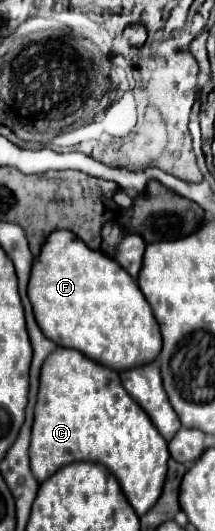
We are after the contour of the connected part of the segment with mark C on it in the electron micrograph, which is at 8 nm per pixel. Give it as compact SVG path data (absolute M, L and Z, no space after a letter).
M57 347L41 367L29 457L39 483L69 461L103 463L121 483L137 515L143 515L161 495L169 449L147 413L125 393L115 369L97 365L75 349Z

